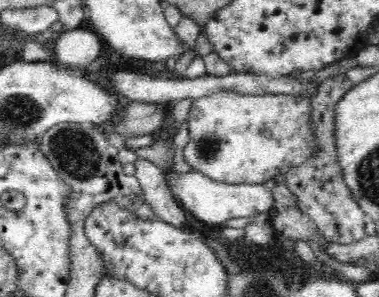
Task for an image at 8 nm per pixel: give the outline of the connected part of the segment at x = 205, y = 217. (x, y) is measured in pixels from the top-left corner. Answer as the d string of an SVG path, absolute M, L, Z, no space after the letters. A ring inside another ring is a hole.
M167 173L167 183L182 207L206 224L222 224L230 218L254 218L261 212L271 213L275 198L263 184L224 185L214 182L202 173Z

